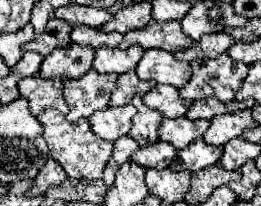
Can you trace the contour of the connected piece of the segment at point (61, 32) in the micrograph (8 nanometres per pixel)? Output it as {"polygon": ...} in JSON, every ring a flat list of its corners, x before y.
{"polygon":[[52,17,46,25,46,31,42,35,36,35,34,41,26,43,22,49,24,51,36,51,40,53,42,57,46,57,52,49,56,47,66,47,70,45,70,31,72,31,72,25,62,21,62,19,56,19]]}

